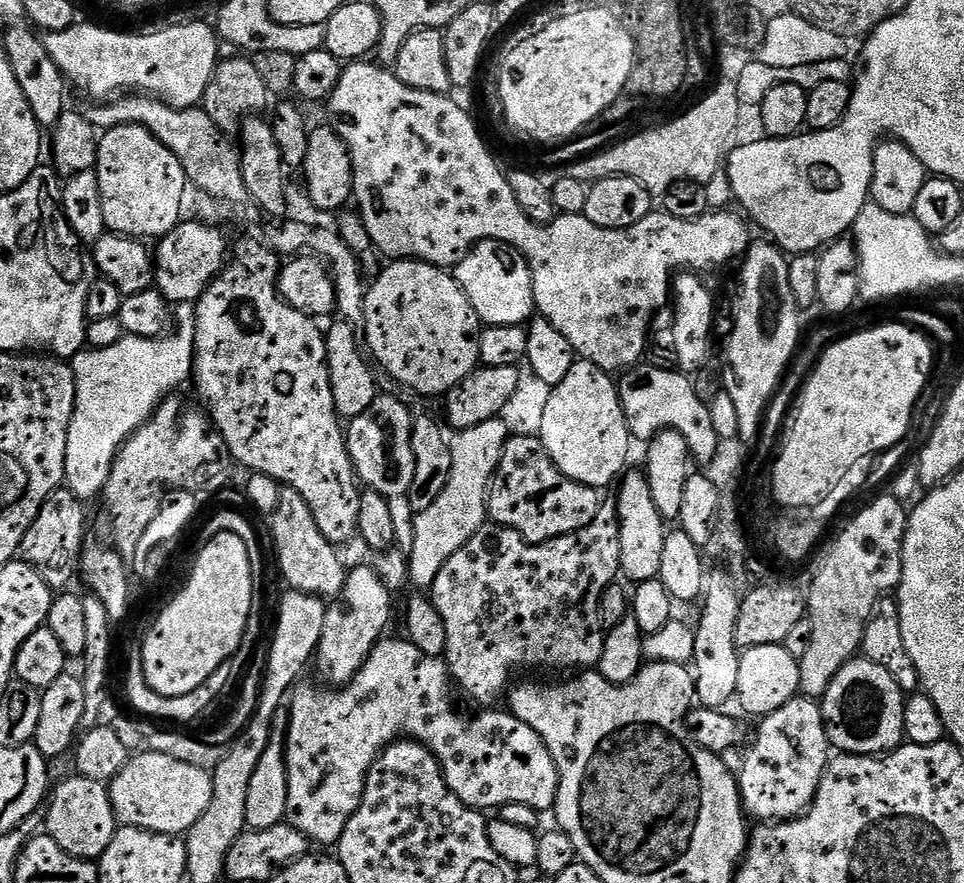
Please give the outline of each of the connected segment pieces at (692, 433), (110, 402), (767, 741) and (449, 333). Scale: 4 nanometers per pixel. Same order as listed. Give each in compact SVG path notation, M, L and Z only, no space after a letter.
M644 362L627 369L619 377L620 401L633 441L647 442L669 428L686 438L686 446L692 451L693 461L706 466L714 458L721 441L718 434L714 434L714 421L710 418L708 405L698 398L697 385L688 380L691 379L679 370Z
M191 311L184 312L175 317L174 331L167 336L158 338L138 338L124 335L121 340L114 342L114 346L85 350L71 357L72 373L76 379L76 401L74 414L70 422L70 430L66 438L66 470L64 479L66 487L80 500L91 502L104 491L104 483L110 478L112 463L125 442L135 434L139 428L153 414L160 403L169 399L179 384L193 379L196 362L196 317Z
M798 694L782 710L774 710L774 714L763 717L756 728L756 737L747 745L748 753L744 756L744 765L738 768L738 783L740 786L740 803L744 811L756 822L779 822L794 820L804 815L812 804L824 772L830 759L828 742L828 723L824 720L823 707L815 699Z
M396 258L389 264L392 264L389 268L388 265L381 267L379 275L367 285L364 293L362 336L367 351L371 359L377 365L380 363L398 383L424 396L443 397L480 364L478 342L482 325L478 314L451 271L435 268L422 260Z

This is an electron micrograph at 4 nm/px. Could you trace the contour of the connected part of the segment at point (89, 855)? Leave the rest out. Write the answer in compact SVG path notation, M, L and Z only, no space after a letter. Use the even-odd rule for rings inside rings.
M79 774L69 775L57 784L60 785L57 788L55 785L51 789L50 799L46 804L44 816L46 835L54 838L54 842L58 842L62 850L66 850L66 854L74 854L83 860L99 861L106 846L110 846L118 827L110 802L108 784Z

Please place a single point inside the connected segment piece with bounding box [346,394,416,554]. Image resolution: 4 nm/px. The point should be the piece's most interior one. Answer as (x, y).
(379, 442)

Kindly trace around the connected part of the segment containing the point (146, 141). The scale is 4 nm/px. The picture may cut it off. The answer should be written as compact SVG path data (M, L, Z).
M141 124L118 126L107 129L100 137L98 158L94 169L98 178L98 190L102 198L104 227L109 232L137 238L159 238L174 230L181 223L180 211L184 208L184 188L189 187L188 175L182 170L178 158L154 134L150 134Z

